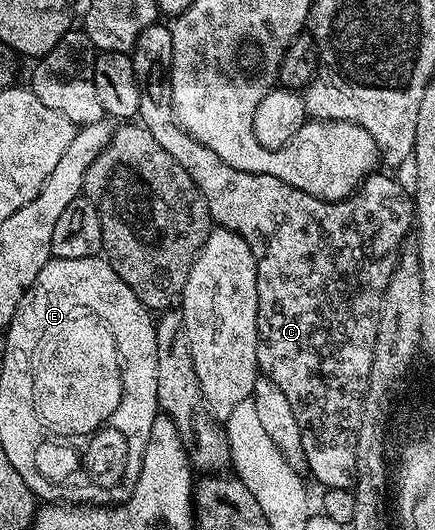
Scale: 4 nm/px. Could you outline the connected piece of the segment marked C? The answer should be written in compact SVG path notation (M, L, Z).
M155 22L145 29L137 38L137 43L131 52L131 58L135 65L135 77L139 81L139 109L137 110L139 122L147 129L147 133L151 133L151 137L155 137L155 141L159 141L159 145L163 145L163 150L171 153L171 157L175 157L175 161L179 161L179 165L183 165L183 169L187 169L187 177L191 177L191 181L195 181L199 193L203 193L203 197L207 201L210 220L216 226L226 227L228 231L239 233L239 237L243 237L243 241L247 241L247 245L255 257L255 269L257 270L257 365L260 374L271 380L283 392L283 397L287 397L287 401L295 413L295 421L299 421L299 433L303 441L303 453L308 474L313 474L322 483L322 488L350 489L357 482L355 445L357 444L357 430L361 424L361 414L365 408L365 395L369 391L369 374L371 373L371 361L377 336L377 314L381 308L381 298L385 292L385 286L391 277L393 266L397 264L397 256L406 242L406 240L404 241L405 234L408 231L410 234L411 220L415 215L414 208L411 206L410 192L408 195L395 180L388 179L387 176L381 175L382 173L374 173L366 178L348 204L348 206L350 205L349 215L353 219L333 219L333 214L339 210L338 204L327 203L324 199L311 197L307 193L287 185L287 181L279 181L279 177L247 173L243 169L235 169L231 165L227 165L227 161L223 161L223 157L218 157L212 149L199 145L199 141L195 141L195 137L188 135L173 115L173 90L171 89L173 32L166 24L164 27L163 23Z

